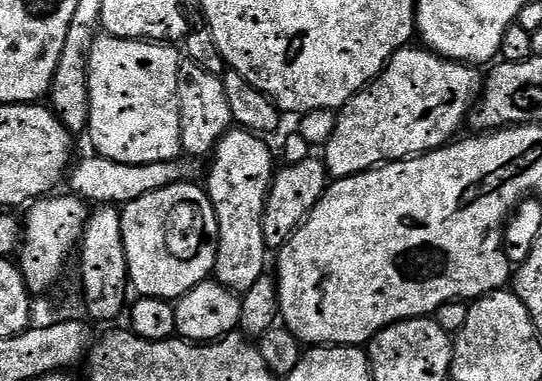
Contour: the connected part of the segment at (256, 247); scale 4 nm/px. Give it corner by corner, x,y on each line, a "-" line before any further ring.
232,128
215,146
215,153
210,159
211,171
207,174
205,189
211,198
211,203
217,216
217,228
219,229
219,247
215,257
214,281
222,284
234,294
244,295
253,284
265,274
267,270
267,257
269,251
265,244
265,232
263,231
263,213
267,203
267,194
271,190
271,180
277,173
277,165
271,159
271,150
266,146
264,139
257,134
250,134
248,130

